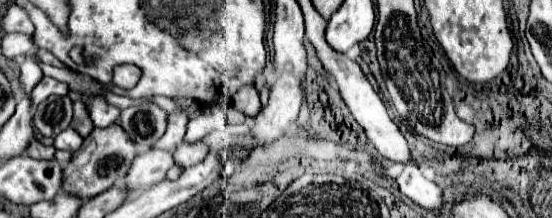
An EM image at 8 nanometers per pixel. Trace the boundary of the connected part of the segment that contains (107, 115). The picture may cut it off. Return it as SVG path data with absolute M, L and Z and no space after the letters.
M100 94L98 96L88 96L86 104L90 108L90 118L94 120L94 124L98 128L106 128L106 126L118 124L120 110L116 106L108 106Z

